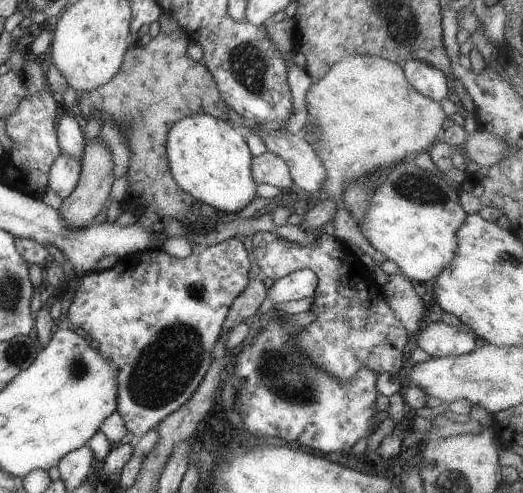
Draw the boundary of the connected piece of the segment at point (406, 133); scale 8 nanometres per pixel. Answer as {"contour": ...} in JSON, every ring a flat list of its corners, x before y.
{"contour":[[363,54,338,59,321,79,312,82,304,101,307,107,307,125,311,126,312,132,317,132,315,144,311,145,311,149,324,169,323,181,316,190,319,191,320,198,327,198,335,204,335,215,331,220,333,235,344,244,355,245,363,254,369,256,375,265,380,264,386,258,368,244,348,213,343,203,344,187,361,176,377,172,378,169,383,172,400,161,409,160,419,152,430,149,450,119,445,117,438,102,425,99,405,81,398,64]]}

